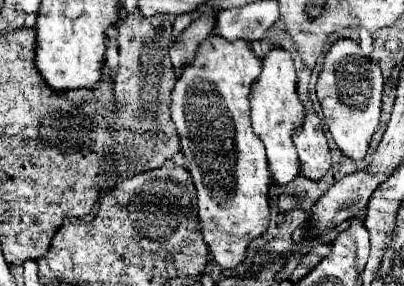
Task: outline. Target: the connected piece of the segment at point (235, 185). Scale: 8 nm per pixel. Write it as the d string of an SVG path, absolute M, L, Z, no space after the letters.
M211 34L199 46L195 62L183 68L171 100L171 118L197 188L199 232L223 270L235 270L245 260L251 240L267 232L271 220L271 174L265 148L251 130L249 102L251 86L261 68L249 42L227 42Z

